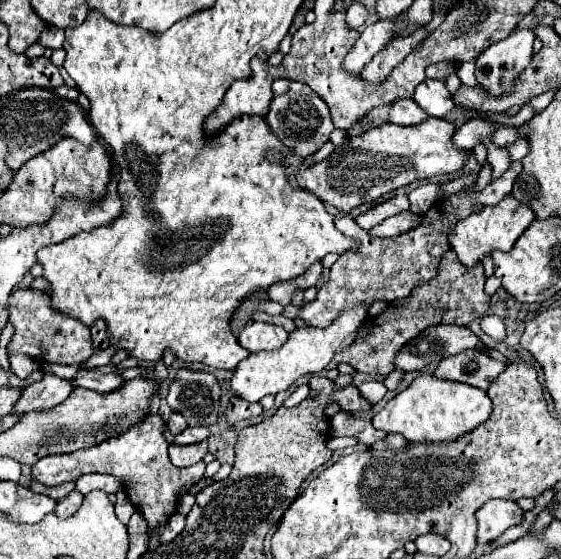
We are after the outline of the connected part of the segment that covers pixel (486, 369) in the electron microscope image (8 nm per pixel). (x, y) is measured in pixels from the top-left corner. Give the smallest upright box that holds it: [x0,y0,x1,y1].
[433,350,505,390]

